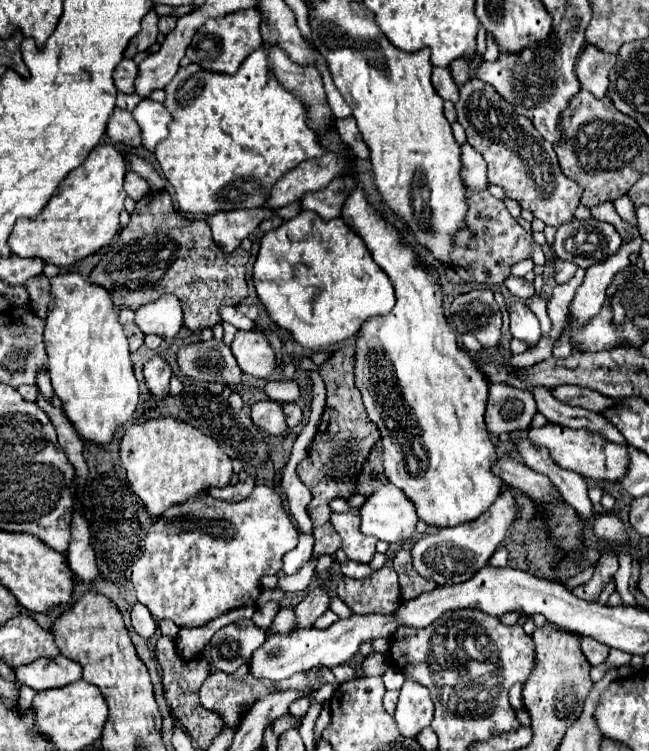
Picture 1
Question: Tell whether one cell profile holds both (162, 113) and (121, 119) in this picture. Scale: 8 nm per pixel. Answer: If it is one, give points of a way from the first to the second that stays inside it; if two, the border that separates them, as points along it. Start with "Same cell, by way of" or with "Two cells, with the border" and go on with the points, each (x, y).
Two cells, with the border (131, 112), (132, 116), (134, 117), (134, 120), (136, 120), (138, 126), (140, 127), (141, 147)

